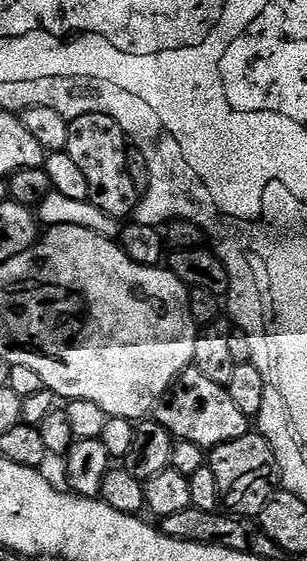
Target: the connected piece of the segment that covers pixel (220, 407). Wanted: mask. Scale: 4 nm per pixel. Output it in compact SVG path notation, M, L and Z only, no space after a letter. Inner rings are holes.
M189 368L176 379L170 396L165 397L154 411L155 421L167 428L176 440L190 440L205 448L221 446L223 442L238 440L238 436L249 433L250 420L230 400L227 386L214 384L210 376L204 376L195 368Z

